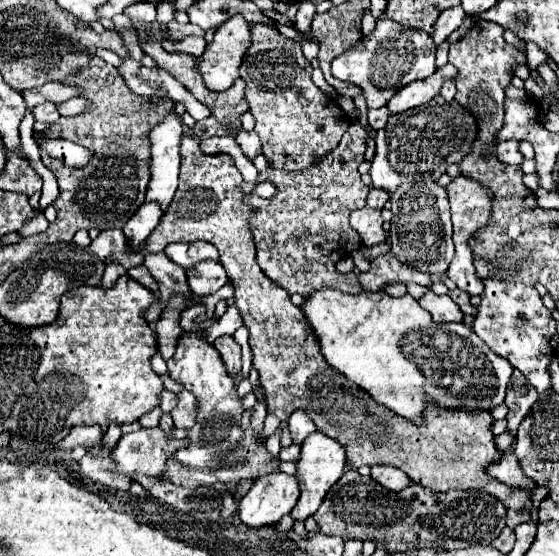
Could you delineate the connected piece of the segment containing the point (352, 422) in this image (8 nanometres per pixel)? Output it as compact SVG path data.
M182 137L182 143L180 143L180 185L178 185L178 191L174 195L174 201L172 201L168 213L160 221L158 229L150 235L150 241L146 243L146 247L143 247L138 253L128 253L128 244L123 231L108 229L92 241L90 249L102 261L110 259L110 255L114 253L114 257L120 265L134 267L143 264L145 252L147 255L161 252L166 247L166 243L176 243L176 241L208 241L208 243L212 243L218 249L220 263L222 263L224 271L228 273L228 279L234 287L234 301L236 301L236 307L242 315L244 327L250 331L248 343L250 343L250 349L252 349L254 369L258 371L260 383L266 391L268 413L276 415L280 421L286 421L294 411L298 411L298 409L306 411L320 433L336 439L346 449L346 457L354 467L394 465L394 467L402 469L412 479L412 483L422 485L422 487L430 487L434 491L482 489L484 487L484 491L498 497L506 507L512 507L516 511L520 511L522 507L530 509L530 505L532 505L530 503L530 491L508 487L508 485L492 479L486 473L488 463L494 463L502 455L494 447L494 439L492 439L492 431L490 431L492 417L490 417L488 411L468 411L464 407L442 409L442 407L436 407L436 403L428 403L428 407L424 411L424 425L418 427L412 421L402 419L400 415L392 413L384 405L378 405L366 391L362 391L360 387L350 383L344 375L340 375L338 371L328 367L326 359L320 355L320 347L318 347L314 335L308 329L308 323L304 319L302 309L292 305L290 293L284 291L274 281L270 281L256 263L256 247L254 247L252 235L248 231L248 219L252 217L252 209L242 201L244 193L240 191L240 183L242 183L242 175L236 169L234 159L228 153L206 155L200 149L198 139Z

